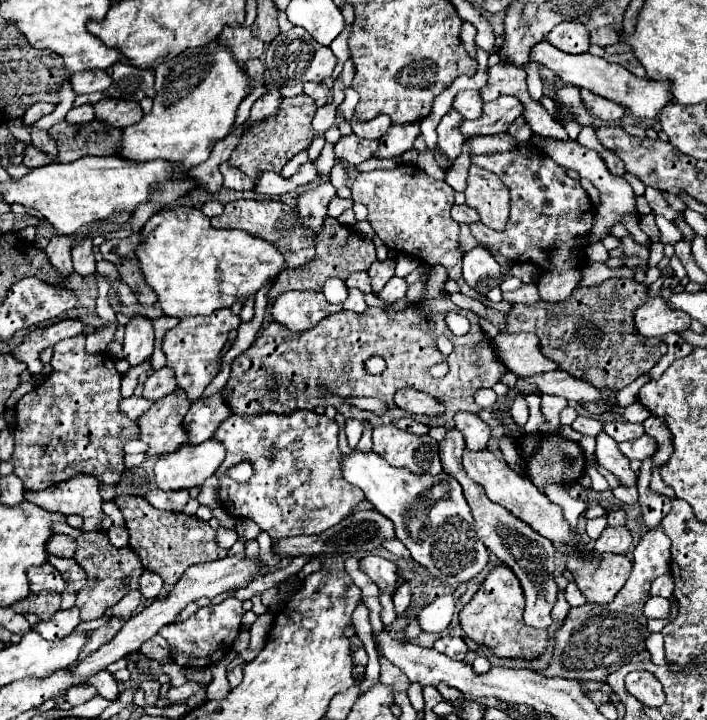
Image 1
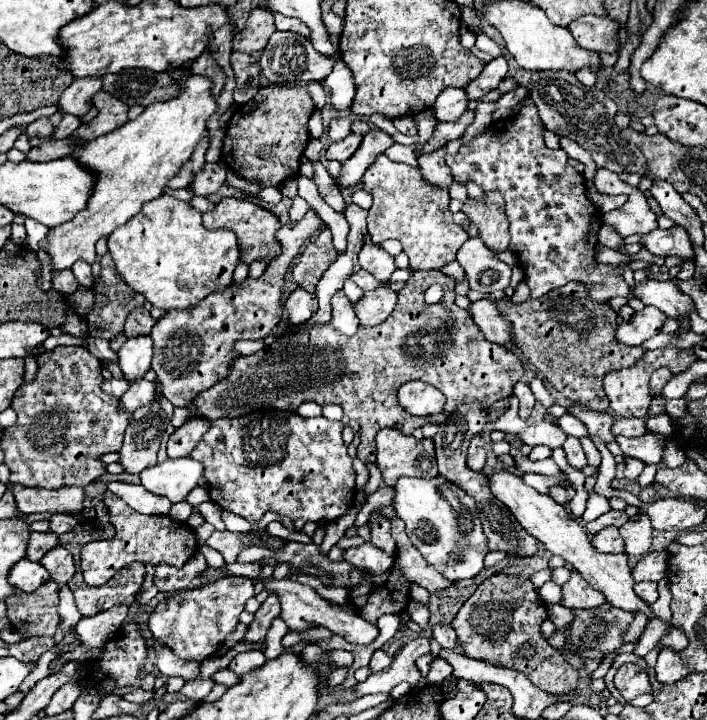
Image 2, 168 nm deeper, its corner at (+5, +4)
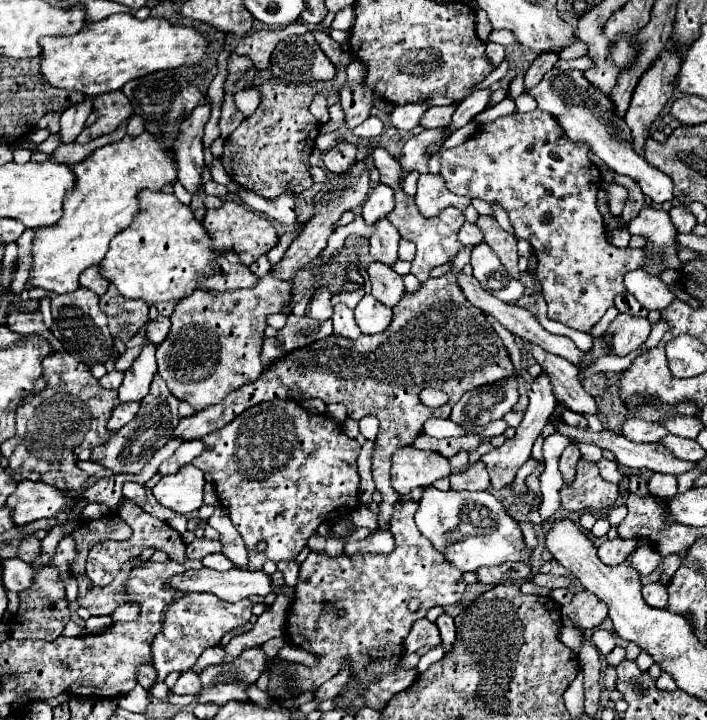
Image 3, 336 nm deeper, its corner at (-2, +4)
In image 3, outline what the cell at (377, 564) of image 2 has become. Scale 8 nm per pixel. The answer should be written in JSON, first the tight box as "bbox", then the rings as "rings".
{"bbox":[345,530,395,556],"rings":[[[379,530],[371,536],[367,536],[365,540],[359,540],[359,542],[349,542],[345,544],[345,554],[353,556],[353,554],[377,554],[377,552],[393,552],[395,548],[395,540],[391,536],[391,532],[385,532],[385,530]]]}

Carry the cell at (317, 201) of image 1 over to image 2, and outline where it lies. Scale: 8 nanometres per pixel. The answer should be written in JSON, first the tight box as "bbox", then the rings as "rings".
{"bbox":[152,210,320,406],"rings":[[[314,210],[306,212],[306,216],[296,222],[282,226],[276,232],[276,240],[280,244],[280,254],[268,264],[264,274],[256,278],[246,278],[242,284],[232,284],[224,290],[216,290],[200,304],[188,310],[168,310],[152,328],[152,342],[154,342],[154,360],[152,370],[156,372],[158,380],[162,382],[164,396],[174,406],[188,406],[200,392],[212,388],[218,380],[226,378],[230,372],[232,362],[240,356],[234,350],[236,340],[254,340],[266,338],[274,326],[284,316],[282,306],[282,292],[284,292],[284,278],[298,256],[300,246],[306,238],[310,238],[320,226],[320,218]]]}

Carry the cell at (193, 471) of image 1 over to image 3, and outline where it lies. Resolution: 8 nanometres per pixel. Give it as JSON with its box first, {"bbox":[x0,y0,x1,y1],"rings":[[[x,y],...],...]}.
{"bbox":[153,464,205,514],"rings":[[[187,464],[179,472],[163,476],[153,488],[153,496],[165,508],[171,508],[179,514],[187,514],[203,504],[203,486],[205,478],[199,468]]]}

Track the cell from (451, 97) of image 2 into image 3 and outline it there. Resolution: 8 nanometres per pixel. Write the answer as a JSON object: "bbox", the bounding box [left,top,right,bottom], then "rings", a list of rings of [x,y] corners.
{"bbox":[421,104,457,128],"rings":[[[449,104],[449,106],[433,106],[427,108],[427,112],[421,118],[421,126],[423,128],[445,128],[449,126],[449,120],[453,116],[453,108],[457,104]]]}

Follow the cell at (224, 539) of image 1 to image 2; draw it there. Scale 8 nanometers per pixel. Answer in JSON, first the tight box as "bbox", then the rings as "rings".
{"bbox":[200,546,226,568],"rings":[[[200,546],[200,552],[204,554],[204,558],[206,558],[206,564],[208,566],[212,566],[212,568],[222,568],[226,562],[222,560],[222,554],[218,554],[218,552],[214,552],[212,548],[206,548],[206,546]]]}

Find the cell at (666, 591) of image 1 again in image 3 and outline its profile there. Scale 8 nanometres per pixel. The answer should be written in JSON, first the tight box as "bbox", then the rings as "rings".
{"bbox":[643,582,667,608],"rings":[[[661,582],[643,586],[643,598],[653,608],[665,608],[667,606],[667,586]]]}

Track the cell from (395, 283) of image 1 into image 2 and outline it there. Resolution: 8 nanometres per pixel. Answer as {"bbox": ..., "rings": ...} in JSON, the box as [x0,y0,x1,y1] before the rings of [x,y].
{"bbox":[354,288,396,328],"rings":[[[388,288],[364,292],[364,296],[358,302],[354,302],[360,326],[370,328],[382,324],[392,314],[394,306],[396,306],[396,292],[390,292]]]}

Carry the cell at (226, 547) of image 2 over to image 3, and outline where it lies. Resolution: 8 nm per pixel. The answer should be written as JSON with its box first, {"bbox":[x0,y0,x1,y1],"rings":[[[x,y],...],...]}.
{"bbox":[189,538,223,560],"rings":[[[195,538],[189,544],[189,560],[203,560],[211,552],[221,552],[223,544],[219,540],[209,540],[209,538]]]}

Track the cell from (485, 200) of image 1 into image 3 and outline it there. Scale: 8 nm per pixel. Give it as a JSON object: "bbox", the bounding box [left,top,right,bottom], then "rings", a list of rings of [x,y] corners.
{"bbox":[477,216,519,278],"rings":[[[479,216],[477,220],[479,230],[483,232],[483,240],[493,248],[493,252],[499,256],[501,264],[505,270],[519,278],[519,268],[517,268],[517,240],[511,232],[503,230],[495,218],[489,216]]]}

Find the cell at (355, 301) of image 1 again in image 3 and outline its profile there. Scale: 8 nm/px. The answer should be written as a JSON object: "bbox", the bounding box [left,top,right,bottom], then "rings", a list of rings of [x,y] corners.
{"bbox":[331,304,363,340],"rings":[[[337,304],[335,306],[335,314],[331,316],[331,320],[333,320],[335,334],[339,334],[339,336],[345,336],[349,340],[357,340],[363,334],[357,328],[357,322],[353,320],[353,310],[347,308],[345,304]]]}

